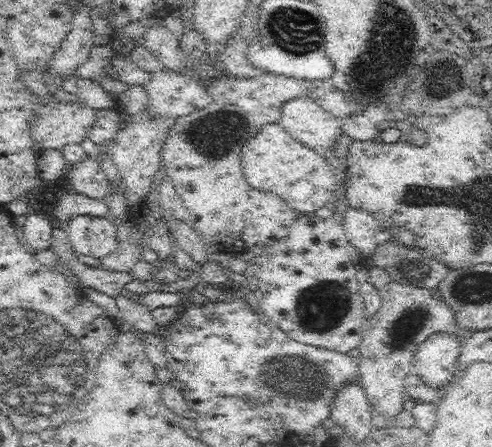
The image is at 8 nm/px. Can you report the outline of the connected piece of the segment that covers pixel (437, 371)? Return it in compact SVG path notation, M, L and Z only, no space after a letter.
M431 335L415 353L412 371L431 388L445 388L451 384L457 367L457 357L461 354L460 343L447 335Z

